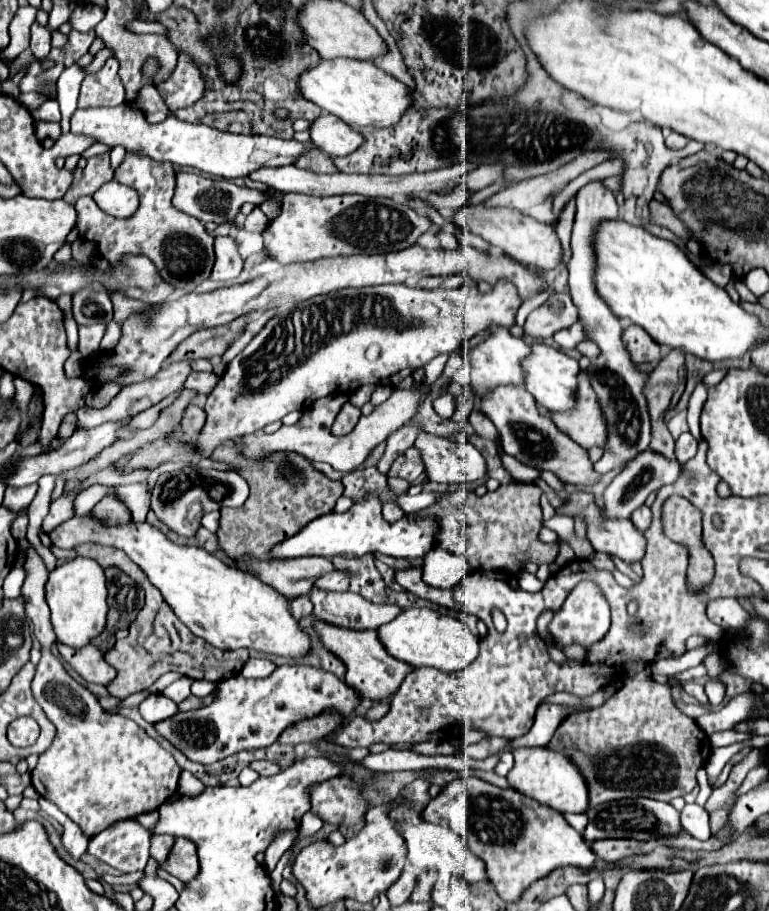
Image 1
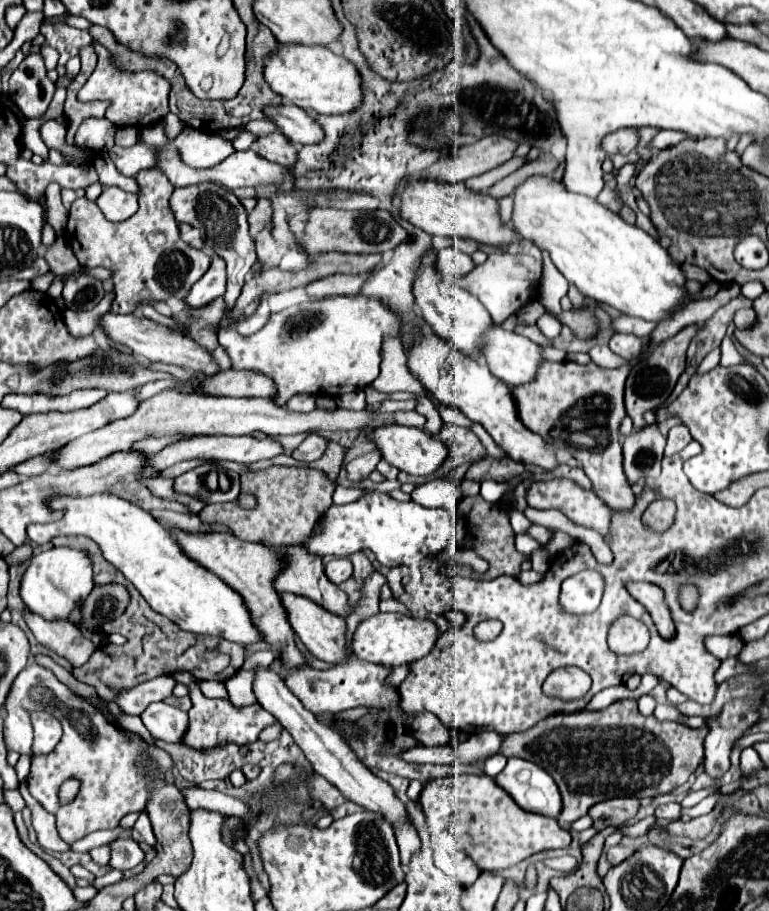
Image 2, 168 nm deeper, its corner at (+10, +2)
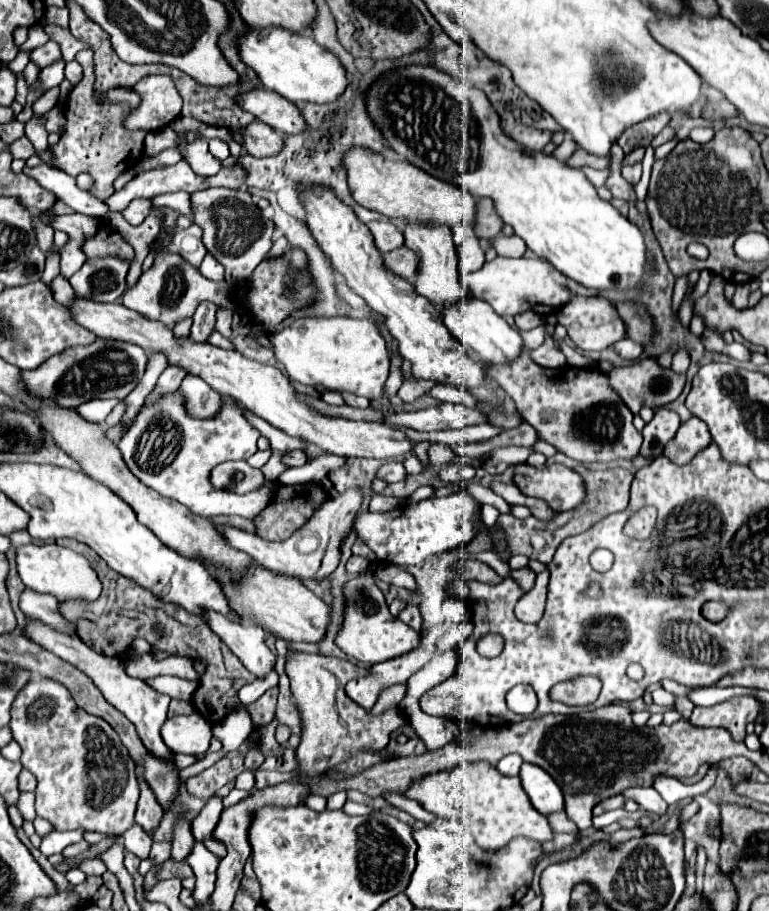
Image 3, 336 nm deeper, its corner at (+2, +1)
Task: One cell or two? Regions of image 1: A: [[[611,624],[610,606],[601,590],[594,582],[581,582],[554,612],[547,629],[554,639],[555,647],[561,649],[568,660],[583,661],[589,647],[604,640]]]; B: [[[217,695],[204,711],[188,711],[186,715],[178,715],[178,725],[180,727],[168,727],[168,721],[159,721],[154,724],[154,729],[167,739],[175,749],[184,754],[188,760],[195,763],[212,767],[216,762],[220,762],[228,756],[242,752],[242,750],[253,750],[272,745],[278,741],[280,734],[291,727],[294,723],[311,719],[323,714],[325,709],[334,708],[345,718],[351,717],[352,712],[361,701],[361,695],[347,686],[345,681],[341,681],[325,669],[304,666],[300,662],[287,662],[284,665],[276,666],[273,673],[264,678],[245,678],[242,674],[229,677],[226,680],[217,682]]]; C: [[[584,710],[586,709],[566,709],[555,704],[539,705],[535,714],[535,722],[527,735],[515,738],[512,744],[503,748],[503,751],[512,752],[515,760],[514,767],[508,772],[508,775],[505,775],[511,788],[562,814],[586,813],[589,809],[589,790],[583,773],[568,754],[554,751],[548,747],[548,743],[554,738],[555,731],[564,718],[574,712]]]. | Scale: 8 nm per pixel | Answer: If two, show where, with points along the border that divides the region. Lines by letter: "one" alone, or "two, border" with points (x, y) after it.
A: two, border (561, 649), (564, 646), (577, 642), (586, 650)
B: one
C: two, border (547, 746), (517, 746), (510, 751)

